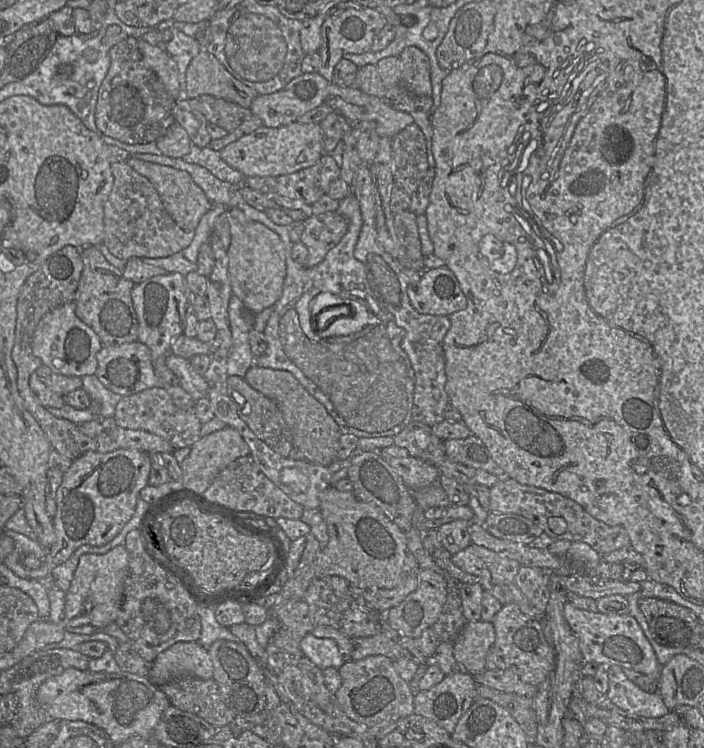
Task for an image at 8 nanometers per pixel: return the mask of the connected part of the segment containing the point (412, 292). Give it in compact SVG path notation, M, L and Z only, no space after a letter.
M445 265L422 272L418 283L409 283L407 295L420 314L450 316L467 306L458 279Z

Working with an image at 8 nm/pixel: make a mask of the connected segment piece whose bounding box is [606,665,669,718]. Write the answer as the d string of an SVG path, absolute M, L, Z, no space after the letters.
M608 665L606 697L619 708L646 718L660 717L669 712L659 692L645 692L625 675L618 665Z

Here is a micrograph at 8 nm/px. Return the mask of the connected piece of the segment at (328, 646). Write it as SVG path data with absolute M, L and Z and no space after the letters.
M308 633L301 640L300 648L305 656L322 670L328 667L339 669L345 662L336 642L330 638L317 638Z

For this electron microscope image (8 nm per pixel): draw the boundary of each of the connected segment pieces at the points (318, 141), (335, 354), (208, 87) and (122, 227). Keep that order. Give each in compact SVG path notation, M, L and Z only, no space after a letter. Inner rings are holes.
M297 121L280 127L262 125L220 151L221 158L244 177L294 173L314 165L323 154L323 133L319 123Z
M138 153L138 154L133 154L132 156L134 156L137 159L146 161L146 162L156 163L156 164L160 164L160 165L166 165L166 166L170 166L170 167L173 167L176 169L187 171L191 175L191 177L193 178L194 182L203 190L204 194L206 195L207 199L211 202L212 205L224 205L227 209L238 208L244 213L245 217L248 220L260 222L261 224L265 225L267 228L269 228L270 230L275 232L281 238L281 240L285 246L285 249L286 249L286 276L285 276L284 283L283 283L282 294L281 294L280 298L278 299L278 301L272 306L272 309L273 309L272 313L271 313L271 315L267 321L266 327L263 331L263 333L266 337L266 340L267 340L267 348L261 356L254 358L253 365L259 366L259 367L264 367L264 368L271 368L274 370L285 370L285 371L290 372L298 380L298 382L314 398L316 398L322 405L324 405L327 412L332 416L332 418L338 424L338 426L341 430L341 434L353 434L353 435L357 436L358 438L375 438L375 437L383 437L383 436L394 437L395 435L399 434L413 420L412 419L412 407L413 407L413 393L414 393L414 386L415 386L415 374L414 374L413 368L411 366L411 363L409 361L407 354L401 348L401 340L402 340L401 335L397 335L395 338L390 338L390 336L389 336L388 332L385 330L385 328L374 328L374 327L364 327L361 330L356 330L351 333L338 334L340 332L343 332L343 331L346 331L346 330L349 330L352 328L352 322L354 322L352 316L355 316L355 314L357 314L357 311L351 303L340 304L340 305L337 305L334 308L332 308L332 311L336 311L336 310L341 310L343 308L343 306L345 306L345 305L349 306L350 310L351 310L351 316L350 317L340 316L340 317L345 318L346 320L352 319L351 323L343 323L343 326L341 326L340 325L341 321L339 319L337 319L328 328L322 329L322 323L319 323L318 325L316 325L315 321L313 319L313 325L311 325L311 300L321 292L330 292L340 298L346 299L345 302L350 302L351 300L362 301L363 303L366 304L366 306L369 308L369 310L381 321L388 322L388 321L393 320L393 316L390 313L388 313L387 311L383 311L379 307L379 305L376 303L374 298L371 296L369 289L368 289L367 281L366 281L366 273L365 273L364 265L359 260L357 260L353 254L355 245L358 241L361 226L362 226L362 216L361 216L361 211L360 211L360 205L359 205L358 199L355 197L355 195L353 193L350 193L346 198L339 201L339 206L336 210L336 212L338 214L340 214L341 216L343 216L348 222L348 230L347 230L346 234L342 237L342 239L340 240L340 242L337 245L335 245L332 249L330 249L328 251L328 253L326 254L326 256L322 262L320 262L319 264L317 264L314 267L309 268L304 265L300 265L299 263L294 261L293 258L291 257L291 249L294 245L294 243L290 239L291 225L290 226L277 225L269 219L269 217L266 215L265 211L259 211L259 210L255 209L254 207L250 206L244 200L243 196L239 192L239 186L241 186L241 185L235 185L235 184L231 184L231 183L222 181L222 180L218 179L216 176L214 176L206 168L204 168L198 164L185 162L182 158L172 158L172 157L168 157L168 156L165 156L162 154L156 155L156 154L149 154L149 153ZM308 325L310 326L310 328L311 328L310 330L313 333L313 335L320 337L320 341L310 341L306 337L306 335L304 334L304 327L308 327Z
M202 49L186 70L183 97L192 99L201 95L212 95L249 108L259 94L231 75L213 54Z
M127 161L112 163L111 168L114 182L104 203L102 243L115 257L124 260L130 258L165 258L181 252L191 244L194 231L182 230L175 223L165 210L158 192L146 177L135 171Z

